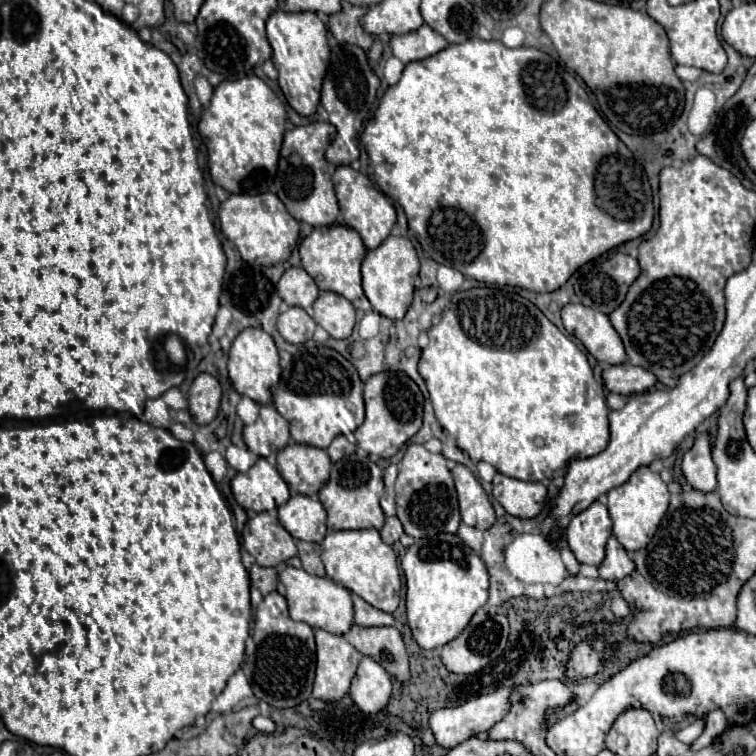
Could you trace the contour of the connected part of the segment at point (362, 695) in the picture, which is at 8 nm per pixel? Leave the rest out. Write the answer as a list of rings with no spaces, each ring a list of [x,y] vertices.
[[[364,656],[350,686],[350,696],[354,704],[366,714],[376,714],[388,704],[390,694],[392,678],[386,672],[386,668],[378,664],[374,658]]]

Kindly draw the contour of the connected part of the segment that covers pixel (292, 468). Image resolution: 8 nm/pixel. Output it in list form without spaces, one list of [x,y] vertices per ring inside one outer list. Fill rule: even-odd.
[[[292,442],[278,452],[276,468],[292,494],[314,496],[328,480],[332,462],[326,450]]]

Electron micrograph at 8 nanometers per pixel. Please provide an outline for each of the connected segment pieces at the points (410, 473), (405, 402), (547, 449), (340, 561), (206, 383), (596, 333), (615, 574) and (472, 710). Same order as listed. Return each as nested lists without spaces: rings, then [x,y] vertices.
[[[410,444],[406,448],[404,458],[398,464],[396,516],[400,518],[404,532],[414,538],[424,538],[428,534],[438,534],[438,532],[456,534],[460,526],[458,498],[452,474],[446,468],[446,458],[442,454],[432,454],[420,444]]]
[[[378,372],[378,374],[370,376],[364,384],[364,402],[366,402],[366,418],[364,418],[364,424],[354,430],[354,438],[356,444],[370,454],[376,454],[380,458],[394,456],[422,426],[422,402],[424,402],[424,398],[422,398],[422,392],[416,386],[416,382],[404,372]]]
[[[488,286],[472,288],[466,292],[456,292],[452,296],[450,308],[444,312],[440,322],[428,330],[428,346],[422,350],[422,358],[418,362],[418,372],[428,386],[436,420],[456,440],[458,448],[468,452],[474,462],[484,460],[484,462],[492,464],[498,472],[508,474],[512,478],[532,482],[532,480],[546,480],[546,476],[548,478],[562,476],[566,472],[568,462],[572,462],[576,458],[590,458],[592,454],[600,454],[600,450],[604,450],[604,446],[608,446],[610,434],[608,434],[606,396],[604,396],[602,384],[598,384],[594,380],[594,374],[592,374],[586,354],[570,338],[566,338],[528,298],[522,298],[520,294],[502,292],[498,288],[488,288]]]
[[[376,528],[368,530],[338,530],[328,532],[320,544],[320,556],[326,566],[326,576],[356,592],[370,606],[392,614],[400,602],[400,572],[396,554],[390,544],[384,544]]]
[[[198,374],[188,390],[188,410],[196,424],[210,424],[220,408],[222,388],[212,374]]]
[[[566,304],[562,308],[566,332],[574,334],[584,348],[602,364],[620,364],[626,360],[624,346],[606,314],[588,310],[582,304]]]
[[[610,536],[606,544],[606,556],[598,566],[598,576],[602,580],[620,580],[634,570],[634,562],[628,552],[618,544],[614,536]]]
[[[500,688],[492,694],[484,694],[480,698],[474,698],[474,700],[468,700],[460,706],[454,706],[454,708],[442,708],[442,710],[436,710],[436,714],[432,714],[430,718],[430,728],[436,736],[436,742],[442,746],[442,748],[452,748],[464,740],[468,740],[470,736],[478,736],[482,732],[488,732],[496,722],[500,722],[508,710],[510,710],[510,696],[512,696],[514,688]]]

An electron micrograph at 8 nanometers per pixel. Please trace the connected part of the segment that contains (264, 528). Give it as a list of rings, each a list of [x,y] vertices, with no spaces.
[[[260,512],[260,514],[252,514],[242,530],[242,538],[244,538],[244,548],[256,558],[258,566],[282,566],[288,558],[296,556],[296,542],[294,538],[280,526],[280,522],[276,518],[272,518],[268,512]]]

